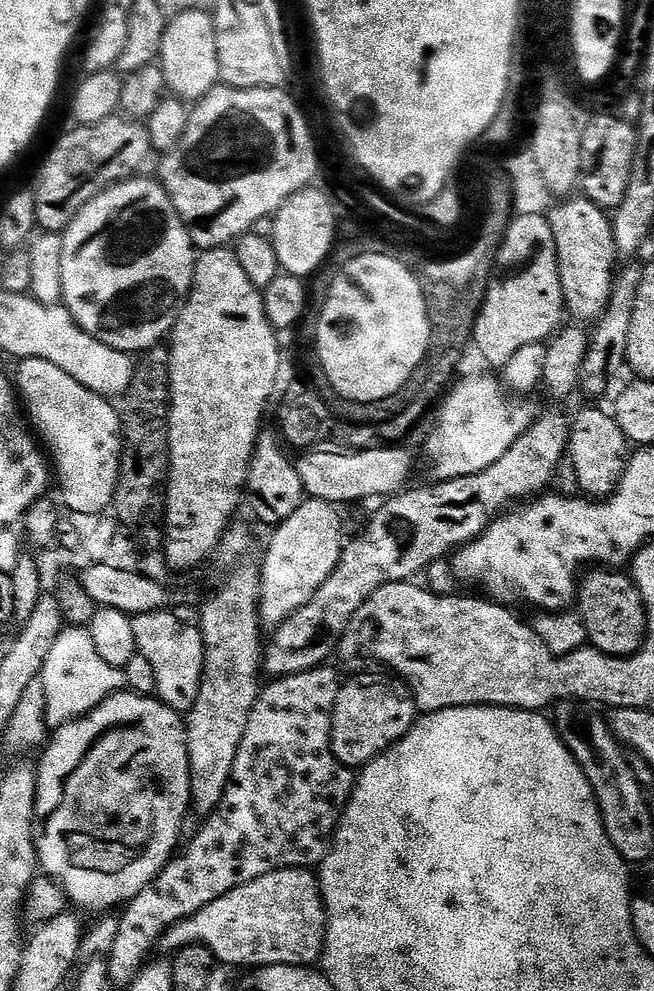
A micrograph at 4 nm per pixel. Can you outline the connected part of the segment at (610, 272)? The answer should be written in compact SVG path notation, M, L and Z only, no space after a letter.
M587 198L568 200L558 206L556 204L546 213L547 227L556 243L557 265L560 268L564 302L569 313L599 317L611 298L618 251L613 244L609 217L604 215L605 209Z

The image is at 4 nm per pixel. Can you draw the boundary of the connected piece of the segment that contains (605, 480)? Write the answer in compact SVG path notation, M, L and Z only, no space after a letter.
M588 408L575 416L572 428L568 430L566 450L574 476L585 491L583 493L592 498L604 498L615 491L623 476L625 465L622 461L629 455L630 442L615 418L604 414L599 408Z

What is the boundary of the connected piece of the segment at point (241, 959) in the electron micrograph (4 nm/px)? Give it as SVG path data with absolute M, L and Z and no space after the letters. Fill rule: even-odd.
M260 878L230 890L193 916L171 925L162 936L165 946L179 950L185 945L203 945L217 961L232 963L244 970L269 968L271 964L315 965L324 955L324 939L328 933L328 913L324 911L319 879L310 882L310 888L296 884L298 888L292 888L290 902L284 900L286 890L282 888L278 906L276 902L268 902L268 920L266 916L260 918L260 886L254 882L260 882ZM264 930L268 930L270 936L264 936Z

